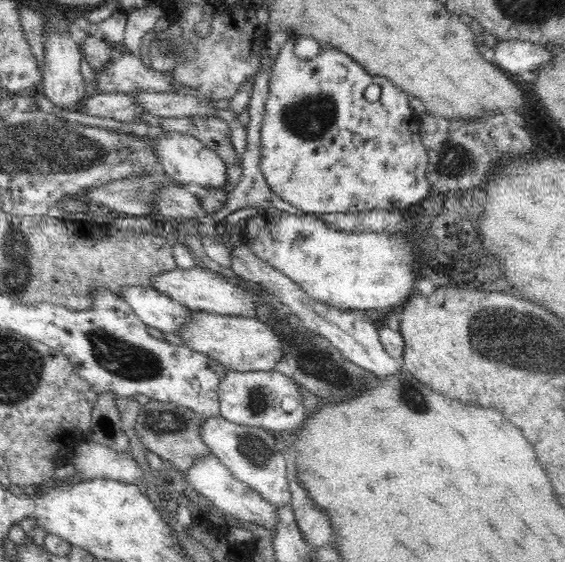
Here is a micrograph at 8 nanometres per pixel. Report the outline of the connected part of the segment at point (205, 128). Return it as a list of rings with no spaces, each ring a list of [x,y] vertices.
[[[212,117],[157,118],[155,124],[161,126],[161,134],[180,132],[190,134],[217,152],[229,166],[235,164],[243,155],[238,155],[232,146],[231,128],[228,122]]]

